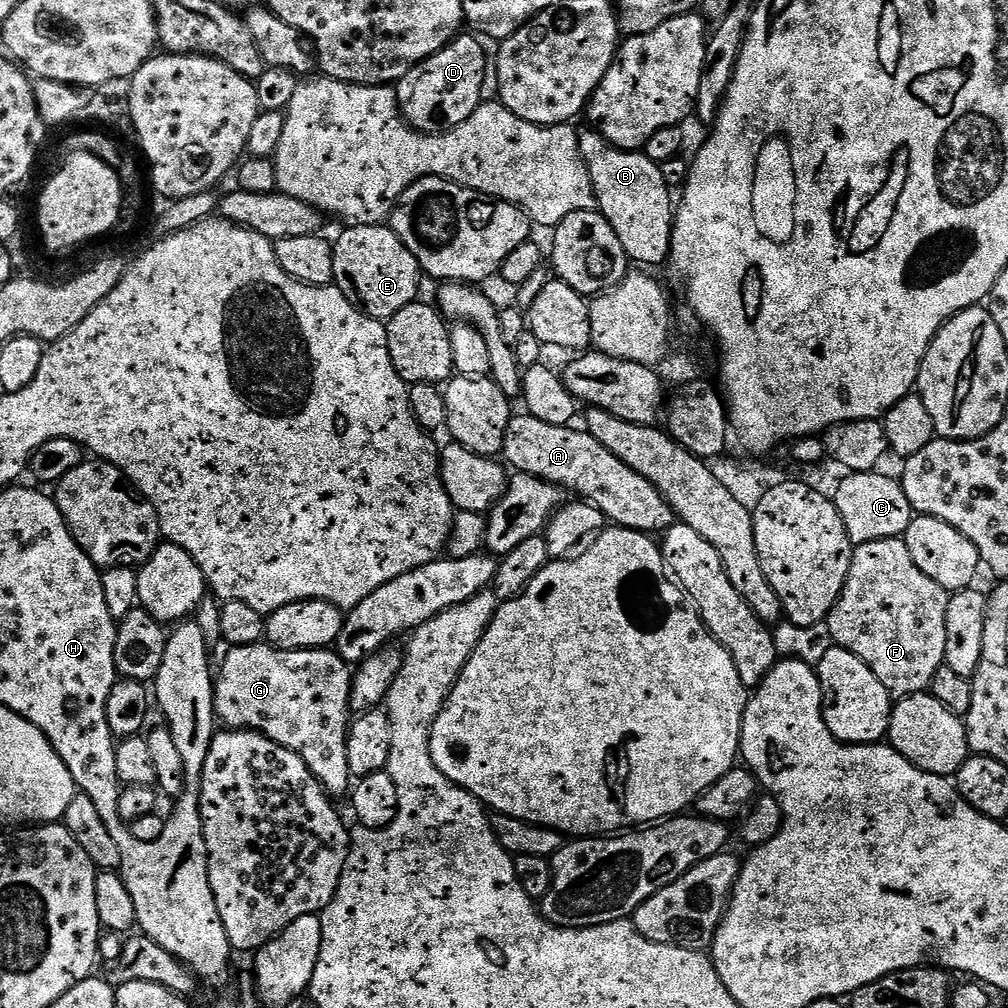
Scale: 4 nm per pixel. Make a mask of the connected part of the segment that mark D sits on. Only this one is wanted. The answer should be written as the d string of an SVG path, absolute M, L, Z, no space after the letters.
M457 35L442 50L438 50L430 58L421 60L405 74L395 85L396 97L400 103L400 114L407 120L411 128L418 132L434 133L449 132L451 128L457 128L482 102L480 91L484 88L484 75L490 72L490 56L484 53L484 48L475 40L477 37Z

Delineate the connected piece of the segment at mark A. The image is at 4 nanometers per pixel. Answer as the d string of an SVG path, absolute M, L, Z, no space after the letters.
M516 414L508 423L502 456L509 469L534 474L598 506L605 521L613 525L635 532L663 534L674 523L672 507L663 494L642 478L642 474L630 470L622 458L614 458L614 454L610 454L610 450L606 450L606 446L587 430L580 429L579 432L576 426L550 426L550 422Z

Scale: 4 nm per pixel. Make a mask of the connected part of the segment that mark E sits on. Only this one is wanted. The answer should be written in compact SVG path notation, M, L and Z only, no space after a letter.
M384 224L374 226L348 226L340 237L335 237L334 286L342 290L347 300L361 312L381 322L391 320L398 310L413 303L420 292L422 273L420 264L406 250L404 243Z

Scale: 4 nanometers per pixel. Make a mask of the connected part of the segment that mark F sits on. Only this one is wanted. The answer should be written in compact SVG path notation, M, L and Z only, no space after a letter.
M903 539L857 544L850 574L827 624L833 641L862 658L893 697L912 696L915 692L928 692L934 674L945 664L949 595L934 578L926 578L914 566Z

